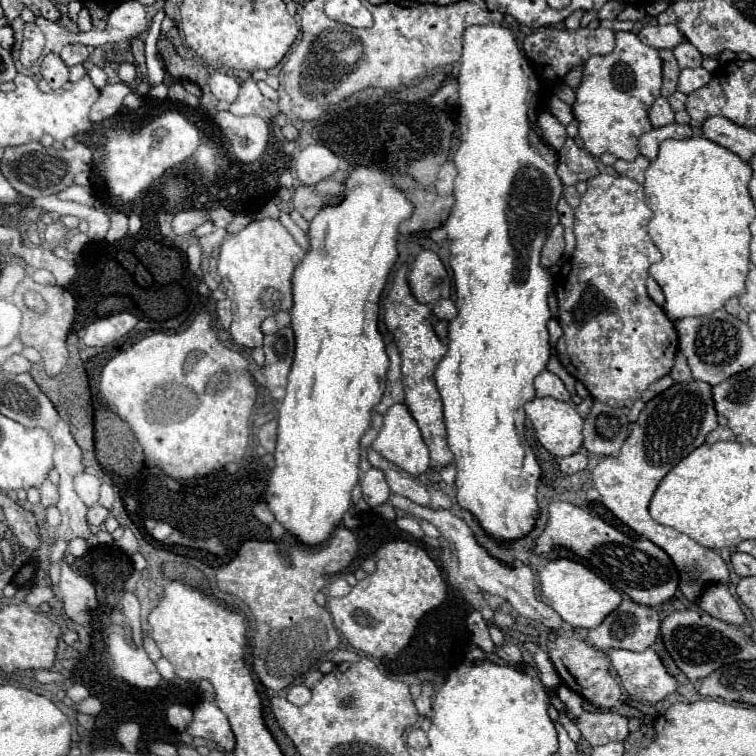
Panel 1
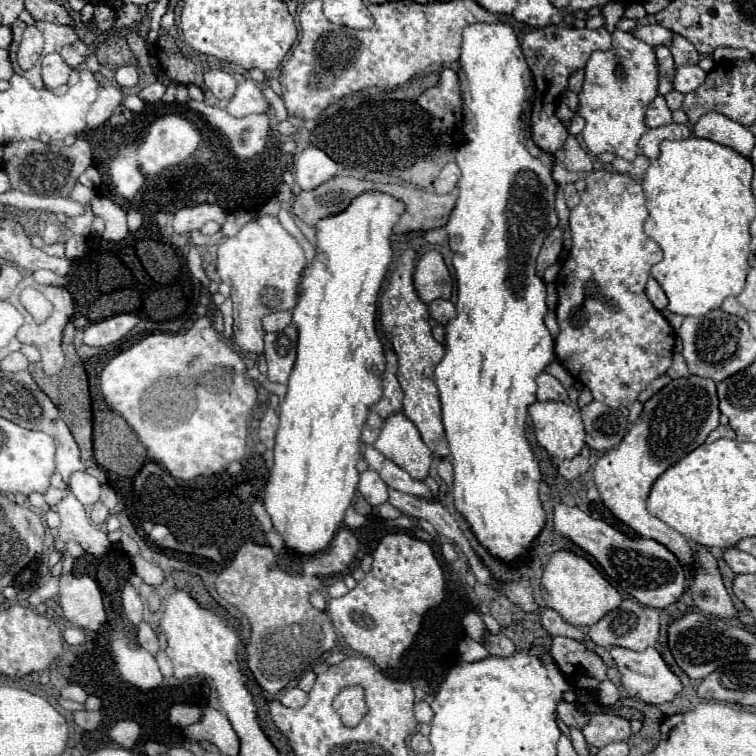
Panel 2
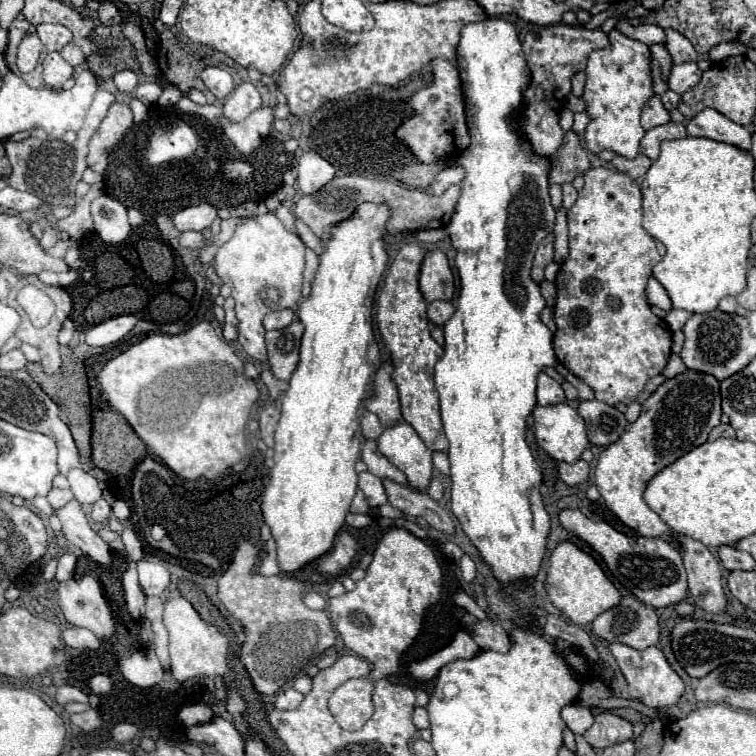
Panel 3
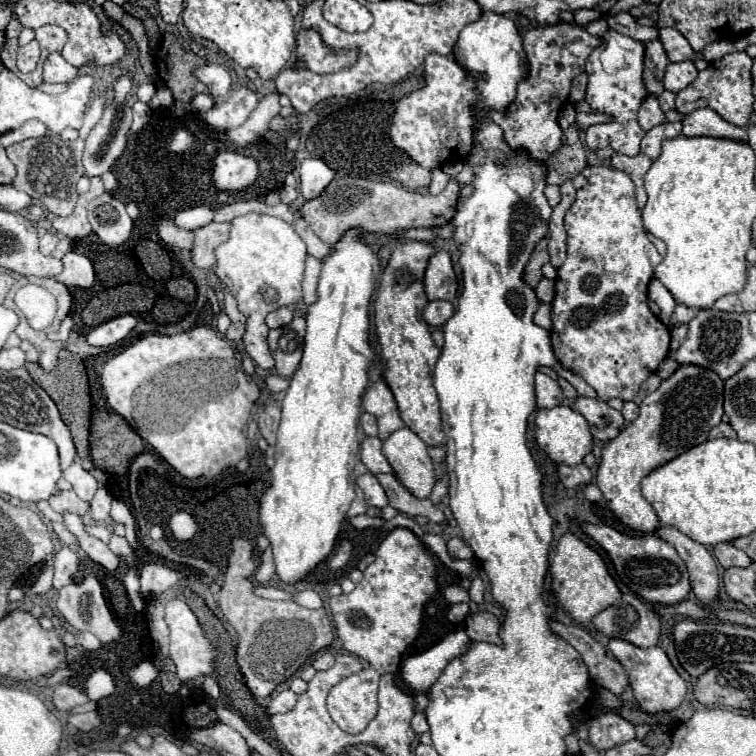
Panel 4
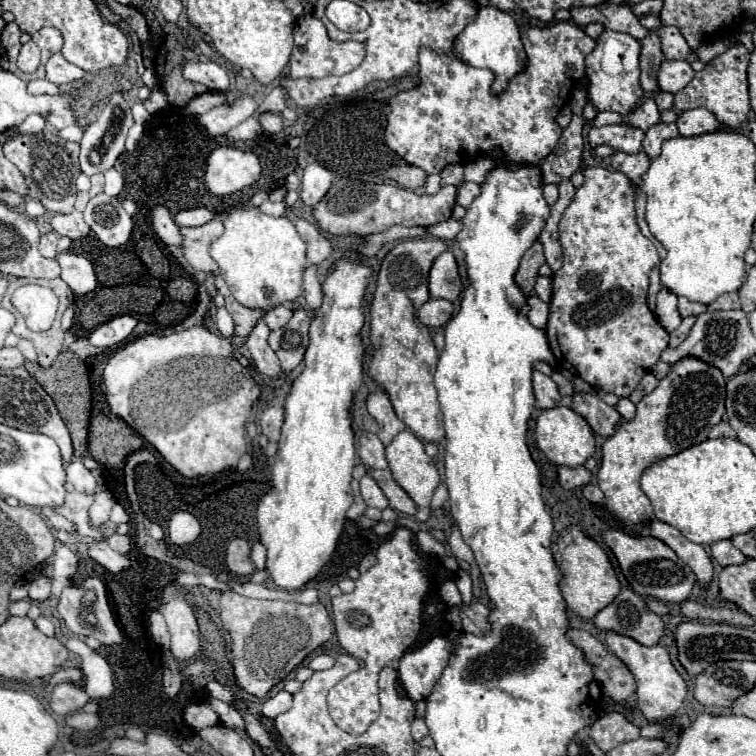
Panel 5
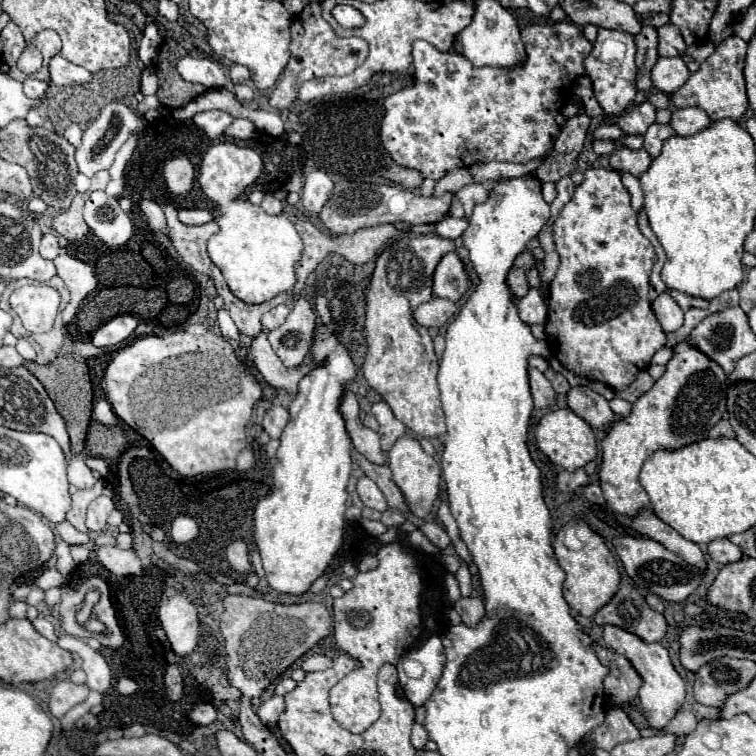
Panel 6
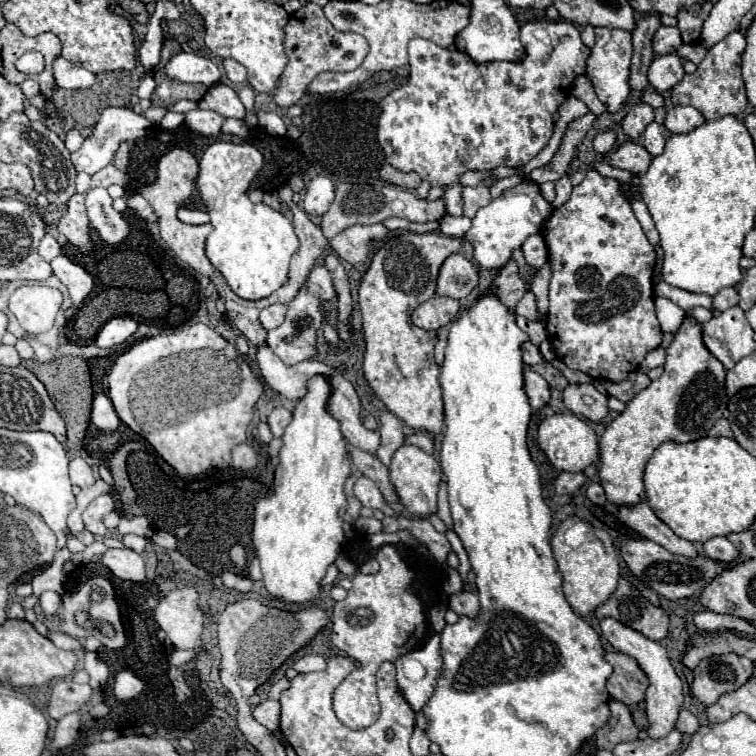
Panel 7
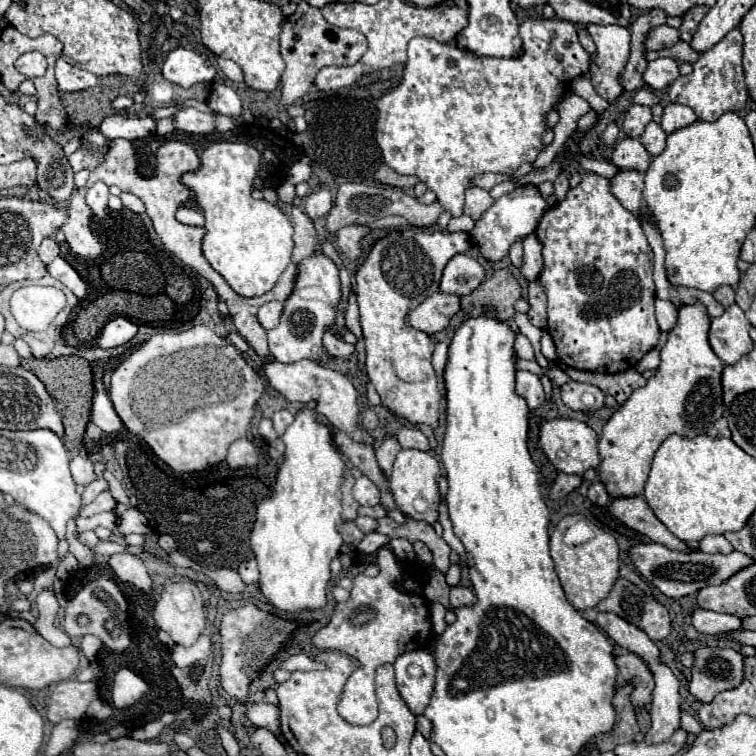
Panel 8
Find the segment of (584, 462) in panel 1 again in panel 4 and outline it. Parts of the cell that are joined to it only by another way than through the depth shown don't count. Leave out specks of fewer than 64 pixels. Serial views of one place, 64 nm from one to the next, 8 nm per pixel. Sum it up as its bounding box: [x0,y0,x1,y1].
[558,464,592,488]

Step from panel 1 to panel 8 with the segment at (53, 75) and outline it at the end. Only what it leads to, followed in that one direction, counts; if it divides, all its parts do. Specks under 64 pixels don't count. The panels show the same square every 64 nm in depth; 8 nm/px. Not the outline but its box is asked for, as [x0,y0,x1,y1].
[56,58,98,92]

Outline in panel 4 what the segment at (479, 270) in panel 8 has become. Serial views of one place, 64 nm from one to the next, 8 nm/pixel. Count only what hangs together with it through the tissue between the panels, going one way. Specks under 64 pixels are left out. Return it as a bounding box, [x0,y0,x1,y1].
[424,250,458,302]

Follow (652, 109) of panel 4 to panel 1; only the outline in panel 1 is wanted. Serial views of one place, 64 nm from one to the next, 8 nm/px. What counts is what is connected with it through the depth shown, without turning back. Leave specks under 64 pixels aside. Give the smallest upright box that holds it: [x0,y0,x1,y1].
[648,96,674,128]

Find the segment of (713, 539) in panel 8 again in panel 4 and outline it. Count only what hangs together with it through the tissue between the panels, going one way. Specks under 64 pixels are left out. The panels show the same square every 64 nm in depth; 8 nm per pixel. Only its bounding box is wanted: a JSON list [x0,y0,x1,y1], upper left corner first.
[714,542,752,568]

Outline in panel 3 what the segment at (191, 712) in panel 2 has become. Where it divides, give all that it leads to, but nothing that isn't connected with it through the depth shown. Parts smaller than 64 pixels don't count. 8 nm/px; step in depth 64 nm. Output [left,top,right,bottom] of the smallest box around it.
[178,704,214,726]

